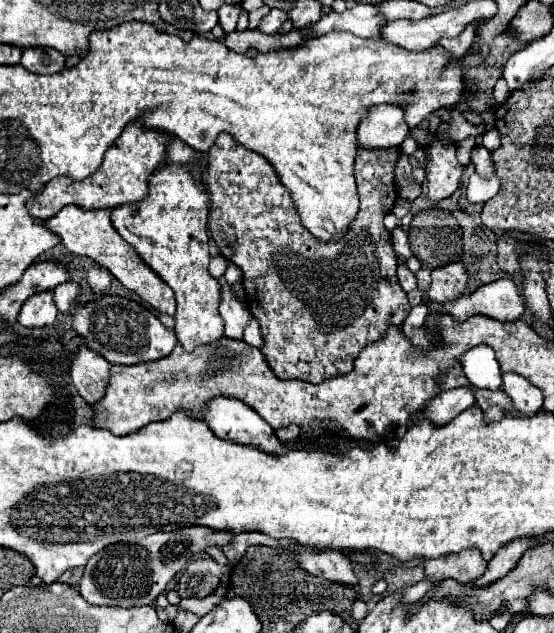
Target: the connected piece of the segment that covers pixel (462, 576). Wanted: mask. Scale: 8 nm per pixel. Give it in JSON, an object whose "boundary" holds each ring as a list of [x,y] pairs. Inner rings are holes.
{"boundary":[[[462,551],[460,555],[426,559],[426,569],[424,569],[426,579],[432,583],[442,579],[468,583],[478,579],[484,571],[486,571],[486,563],[482,555],[476,555],[476,551]]]}

